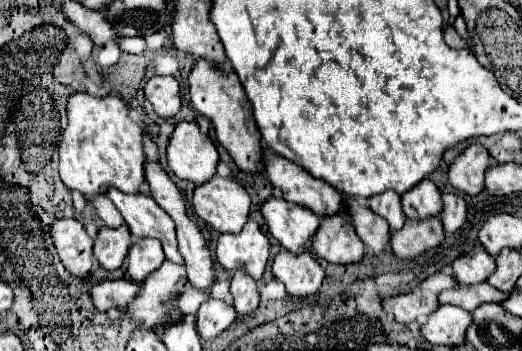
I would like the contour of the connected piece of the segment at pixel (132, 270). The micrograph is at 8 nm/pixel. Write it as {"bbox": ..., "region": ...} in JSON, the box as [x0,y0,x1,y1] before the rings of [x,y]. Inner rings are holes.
{"bbox":[128,239,164,283],"region":[[[138,239],[128,253],[128,273],[132,281],[142,283],[164,261],[164,251],[156,239]]]}

